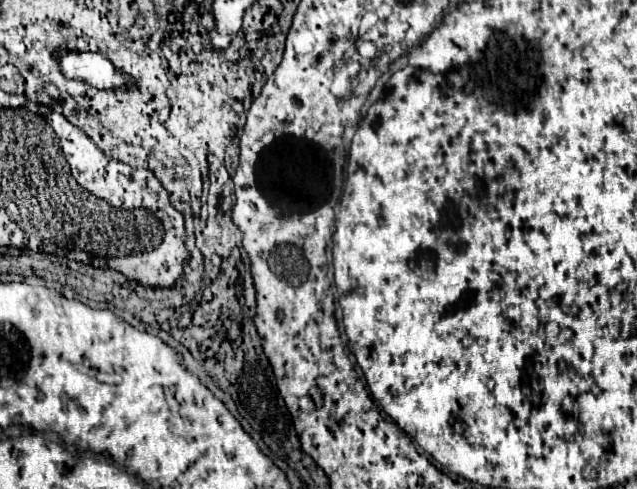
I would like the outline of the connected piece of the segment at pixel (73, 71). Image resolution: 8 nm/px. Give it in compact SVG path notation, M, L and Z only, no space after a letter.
M63 53L59 61L67 77L89 81L97 89L115 89L131 83L131 77L117 71L101 53Z

